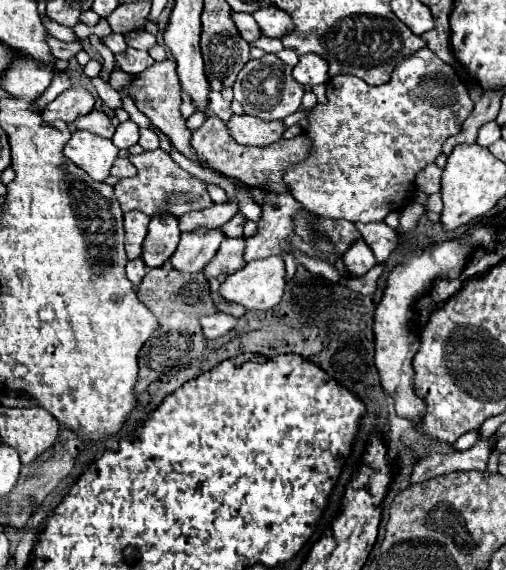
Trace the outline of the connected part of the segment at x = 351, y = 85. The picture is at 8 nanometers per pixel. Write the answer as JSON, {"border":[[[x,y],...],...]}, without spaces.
{"border":[[[422,48],[402,60],[388,84],[370,86],[356,76],[334,76],[326,82],[326,104],[316,104],[308,114],[304,136],[312,142],[308,158],[288,168],[284,174],[290,194],[312,214],[332,220],[382,222],[390,212],[400,212],[414,200],[414,180],[420,170],[442,154],[442,144],[460,132],[474,108],[468,86],[458,72],[436,58],[430,48]]]}

